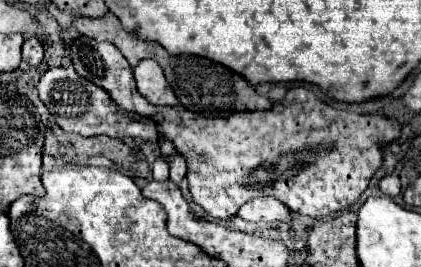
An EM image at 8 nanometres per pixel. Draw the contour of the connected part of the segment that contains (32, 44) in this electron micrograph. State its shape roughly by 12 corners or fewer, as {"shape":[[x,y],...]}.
{"shape":[[37,38],[23,42],[23,62],[39,66],[43,60],[43,44]]}

